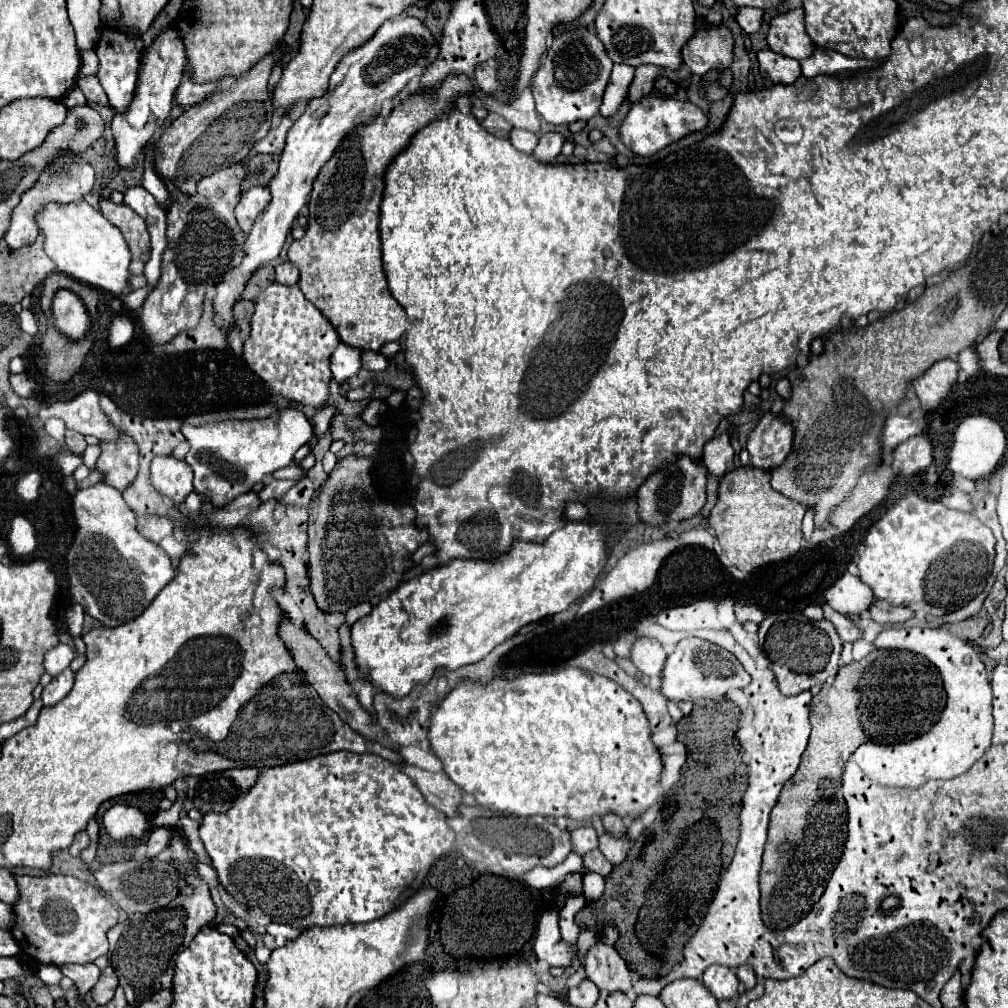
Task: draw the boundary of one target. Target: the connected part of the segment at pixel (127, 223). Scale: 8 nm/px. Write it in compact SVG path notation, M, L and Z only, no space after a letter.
M110 199L100 201L100 211L110 223L114 223L122 231L132 253L130 271L134 275L144 273L144 265L150 255L150 235L144 219L136 215L136 211L132 211L128 205L116 205Z

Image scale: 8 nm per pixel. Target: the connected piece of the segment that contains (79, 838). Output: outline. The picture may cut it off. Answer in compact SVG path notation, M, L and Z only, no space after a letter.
M82 831L80 835L76 835L76 839L74 839L74 843L70 845L70 849L68 849L68 851L70 851L74 857L78 857L78 855L80 855L80 851L82 851L82 849L86 849L88 845L90 845L90 837L88 837L88 833L86 833L86 831Z

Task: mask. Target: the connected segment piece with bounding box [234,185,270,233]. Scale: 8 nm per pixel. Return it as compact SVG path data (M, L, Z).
M250 187L248 191L242 193L236 209L234 209L234 215L236 215L236 221L238 221L238 227L248 233L252 229L252 223L256 219L256 215L260 215L266 207L270 199L270 191L268 187Z

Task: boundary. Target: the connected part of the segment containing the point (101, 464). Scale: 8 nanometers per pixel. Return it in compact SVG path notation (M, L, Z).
M124 435L116 443L100 443L102 455L96 461L96 471L100 471L102 483L112 485L118 491L126 491L138 473L138 447Z

